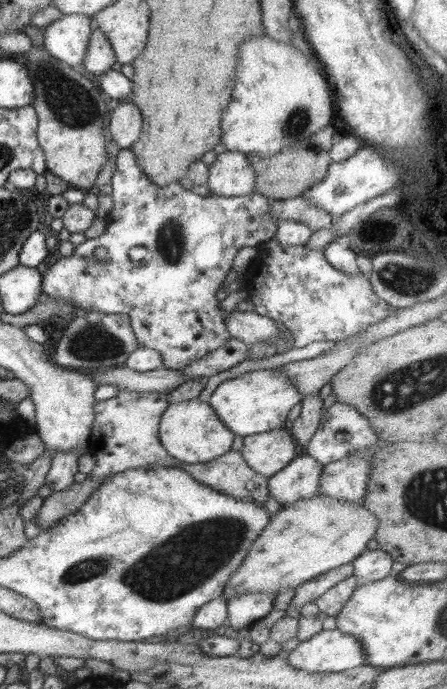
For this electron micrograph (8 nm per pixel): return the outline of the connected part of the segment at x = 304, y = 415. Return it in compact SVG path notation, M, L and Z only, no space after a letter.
M319 392L306 395L301 402L304 404L302 412L296 420L292 421L292 428L290 428L290 432L292 432L294 439L297 441L296 444L298 444L297 454L306 453L306 443L318 429L324 412L324 401L322 401Z

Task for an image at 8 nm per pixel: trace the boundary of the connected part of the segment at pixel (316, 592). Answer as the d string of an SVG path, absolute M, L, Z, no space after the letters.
M352 563L344 564L344 566L338 566L338 568L328 570L328 572L324 572L324 574L319 574L316 578L302 583L295 588L295 594L290 605L300 610L302 605L314 603L315 600L320 595L325 594L329 588L336 586L338 582L342 582L344 578L348 578L352 575Z

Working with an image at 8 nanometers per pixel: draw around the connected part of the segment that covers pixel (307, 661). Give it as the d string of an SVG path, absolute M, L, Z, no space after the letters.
M338 629L324 630L290 651L290 666L310 673L347 671L365 664L364 649L356 637Z

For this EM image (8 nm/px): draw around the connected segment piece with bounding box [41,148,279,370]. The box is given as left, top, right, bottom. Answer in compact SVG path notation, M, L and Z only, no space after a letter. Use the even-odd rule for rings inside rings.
M130 148L120 149L120 152L117 154L111 185L112 194L110 194L110 196L113 200L113 208L110 212L110 216L112 216L113 219L108 221L105 234L84 240L82 244L75 247L74 252L70 254L70 256L64 256L50 266L46 274L42 276L41 291L48 294L50 298L59 298L59 300L60 298L64 300L68 299L70 306L80 308L85 312L96 310L103 313L128 314L140 347L148 347L160 352L166 368L172 370L181 369L184 366L188 366L192 361L206 356L208 353L212 352L212 350L220 348L220 346L226 343L226 340L232 337L230 336L230 332L228 332L228 328L226 328L226 324L224 324L226 317L230 316L232 312L226 311L221 307L220 301L216 298L216 292L218 292L218 289L224 284L228 274L230 274L230 271L233 269L234 258L238 250L248 246L261 247L263 243L270 241L274 238L276 230L278 230L279 222L276 221L276 217L271 214L270 199L256 192L241 197L224 197L218 195L200 196L199 194L194 194L190 189L182 187L179 182L173 182L173 184L160 187L152 182L152 179L142 171L140 165L136 163L134 152L132 152ZM98 246L107 248L108 259L102 261L94 257L94 249L98 248ZM132 246L144 246L144 250L147 250L145 258L140 260L140 262L134 263L130 259L128 254Z

